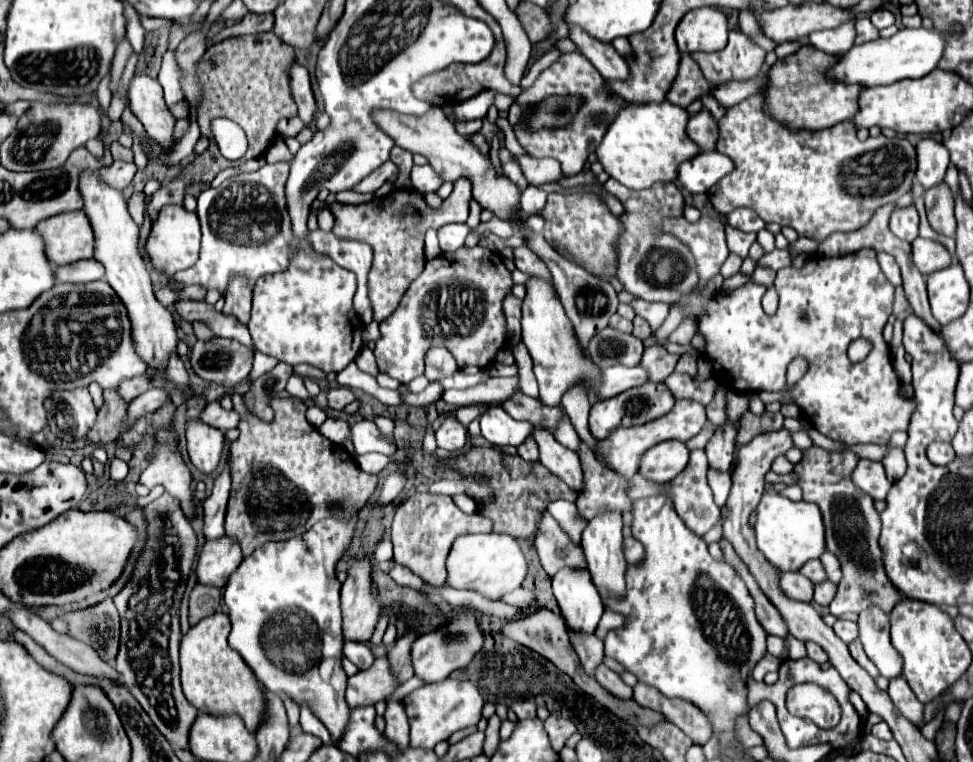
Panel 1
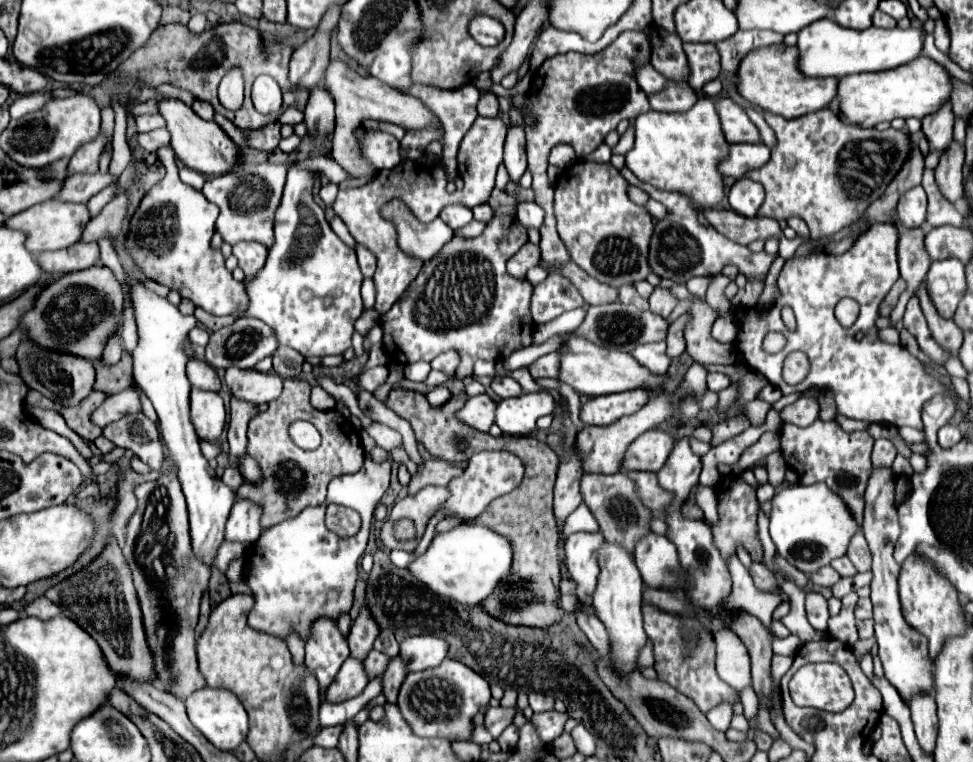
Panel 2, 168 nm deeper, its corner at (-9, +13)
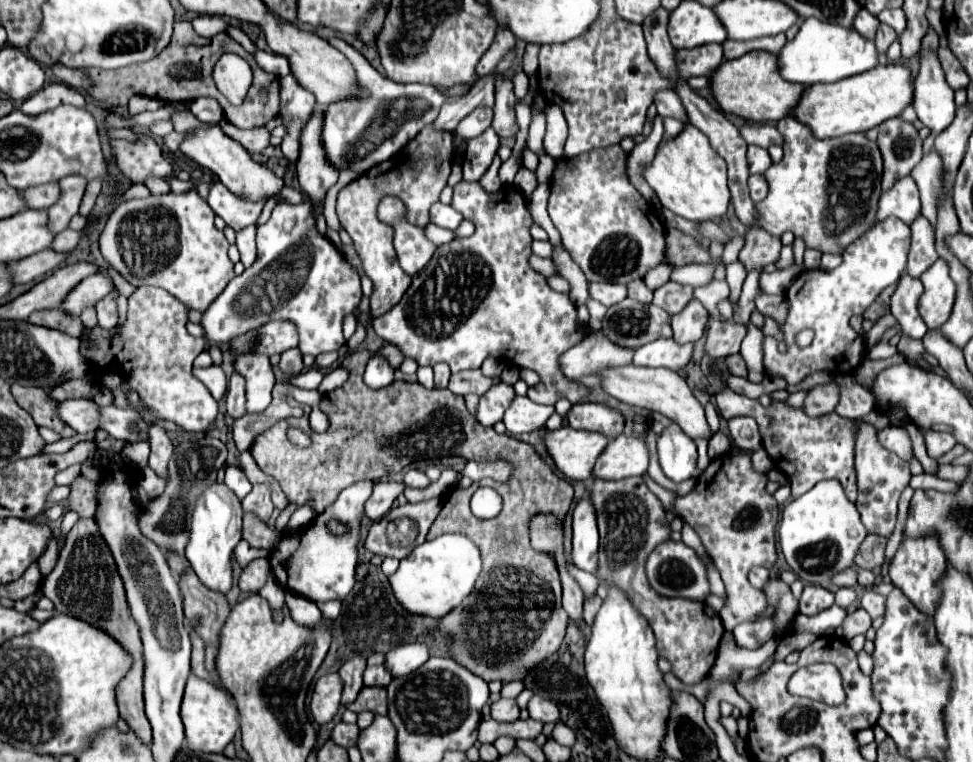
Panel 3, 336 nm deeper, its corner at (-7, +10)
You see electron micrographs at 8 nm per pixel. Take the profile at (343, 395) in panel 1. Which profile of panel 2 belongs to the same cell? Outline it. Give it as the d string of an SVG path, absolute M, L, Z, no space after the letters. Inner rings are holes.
M376 366L376 368L370 368L366 370L362 376L360 376L360 384L368 390L368 392L374 392L378 386L382 386L388 378L388 368L386 366Z

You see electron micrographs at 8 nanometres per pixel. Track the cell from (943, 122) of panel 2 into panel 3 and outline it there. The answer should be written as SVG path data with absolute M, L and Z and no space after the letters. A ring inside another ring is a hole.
M922 51L920 71L914 81L914 111L918 119L932 131L942 133L954 121L954 91L944 79L944 71L934 53Z

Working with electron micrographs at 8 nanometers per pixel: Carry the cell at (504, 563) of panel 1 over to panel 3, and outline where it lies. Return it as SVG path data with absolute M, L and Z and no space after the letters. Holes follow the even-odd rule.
M448 533L418 545L406 559L400 561L398 571L388 579L394 595L398 597L402 607L406 607L406 611L416 615L442 617L454 611L462 603L462 599L472 593L480 571L482 559L476 543L466 535Z

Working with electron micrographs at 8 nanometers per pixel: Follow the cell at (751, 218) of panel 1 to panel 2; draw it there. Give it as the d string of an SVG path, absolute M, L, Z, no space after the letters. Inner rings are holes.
M740 178L732 186L728 200L730 200L730 206L738 214L752 218L752 216L756 216L758 208L764 202L764 188L760 186L760 182L754 182L750 178Z

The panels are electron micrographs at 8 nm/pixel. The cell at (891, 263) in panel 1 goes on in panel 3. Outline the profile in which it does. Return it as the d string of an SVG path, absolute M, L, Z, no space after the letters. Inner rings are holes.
M922 215L910 225L910 229L912 229L912 245L908 253L906 275L918 279L938 259L936 235L934 235L934 227L926 223L926 217Z

